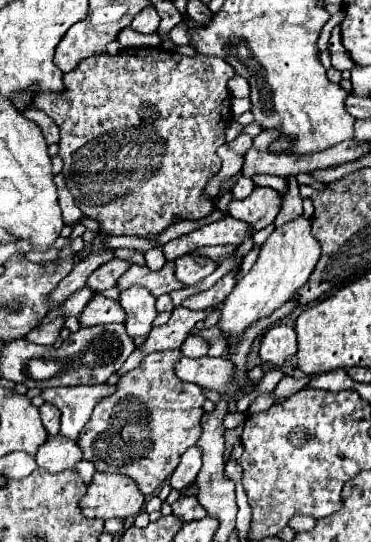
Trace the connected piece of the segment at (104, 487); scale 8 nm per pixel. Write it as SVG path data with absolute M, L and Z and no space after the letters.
M95 473L85 497L81 499L81 511L89 519L129 519L137 517L145 503L143 493L135 481L127 475Z

